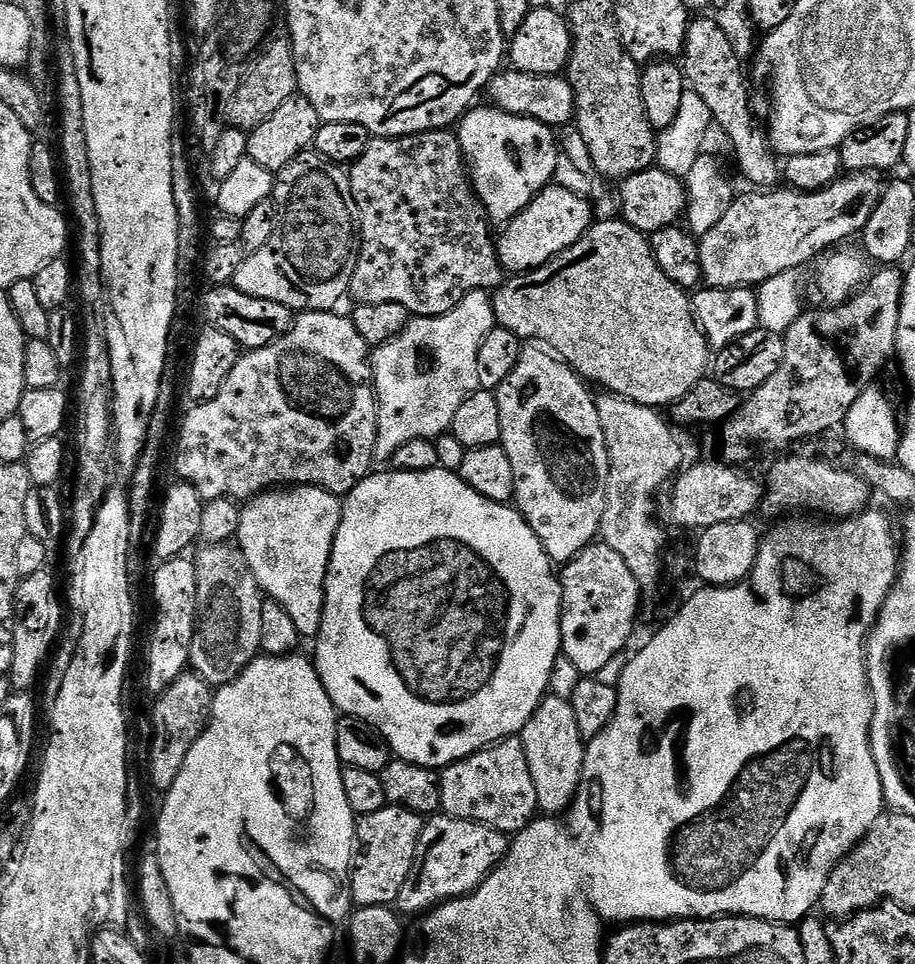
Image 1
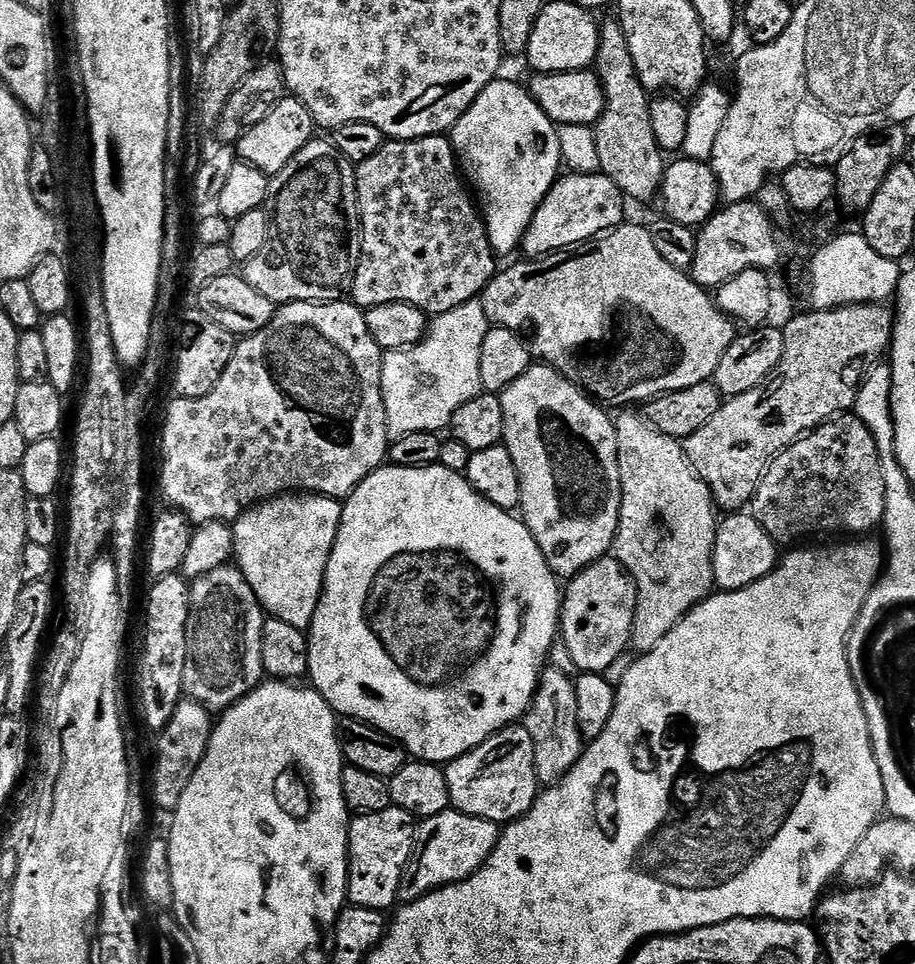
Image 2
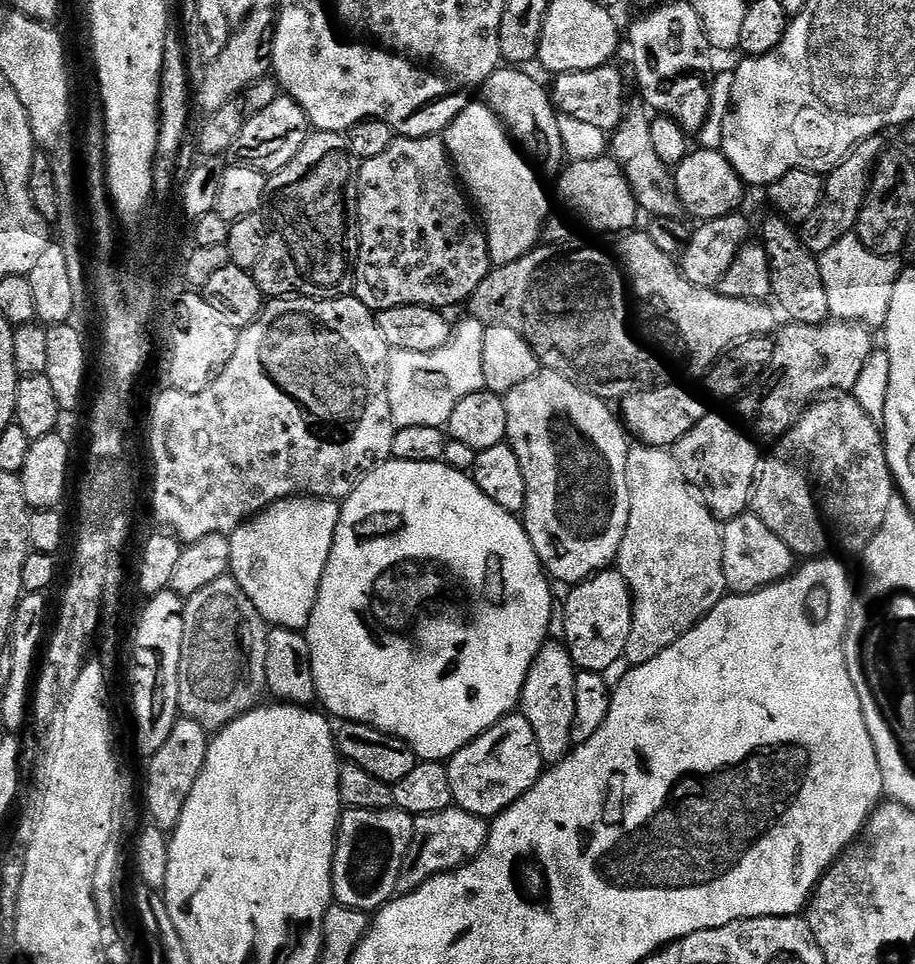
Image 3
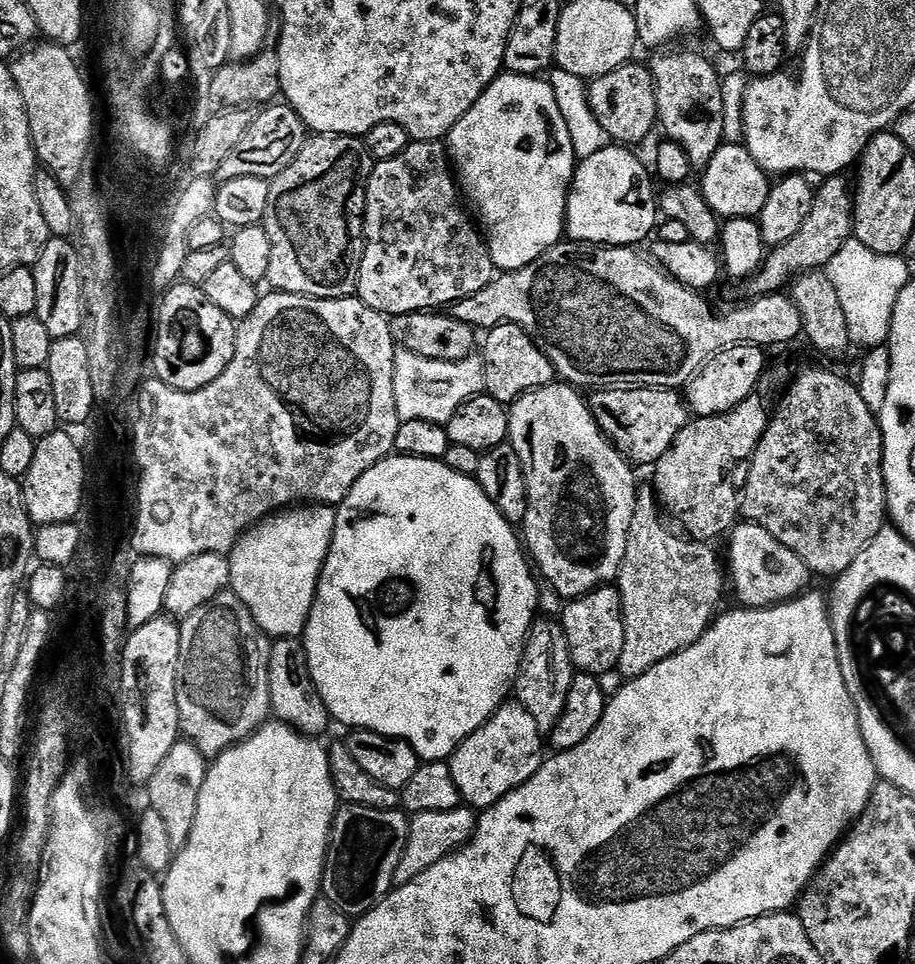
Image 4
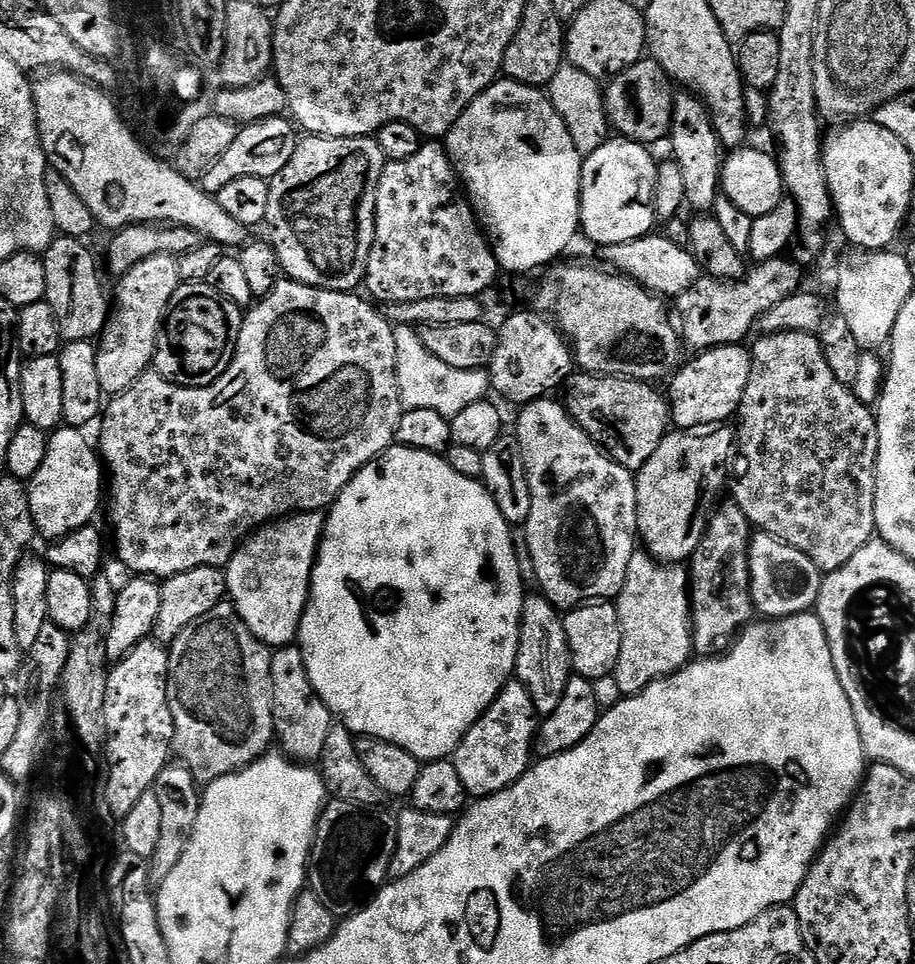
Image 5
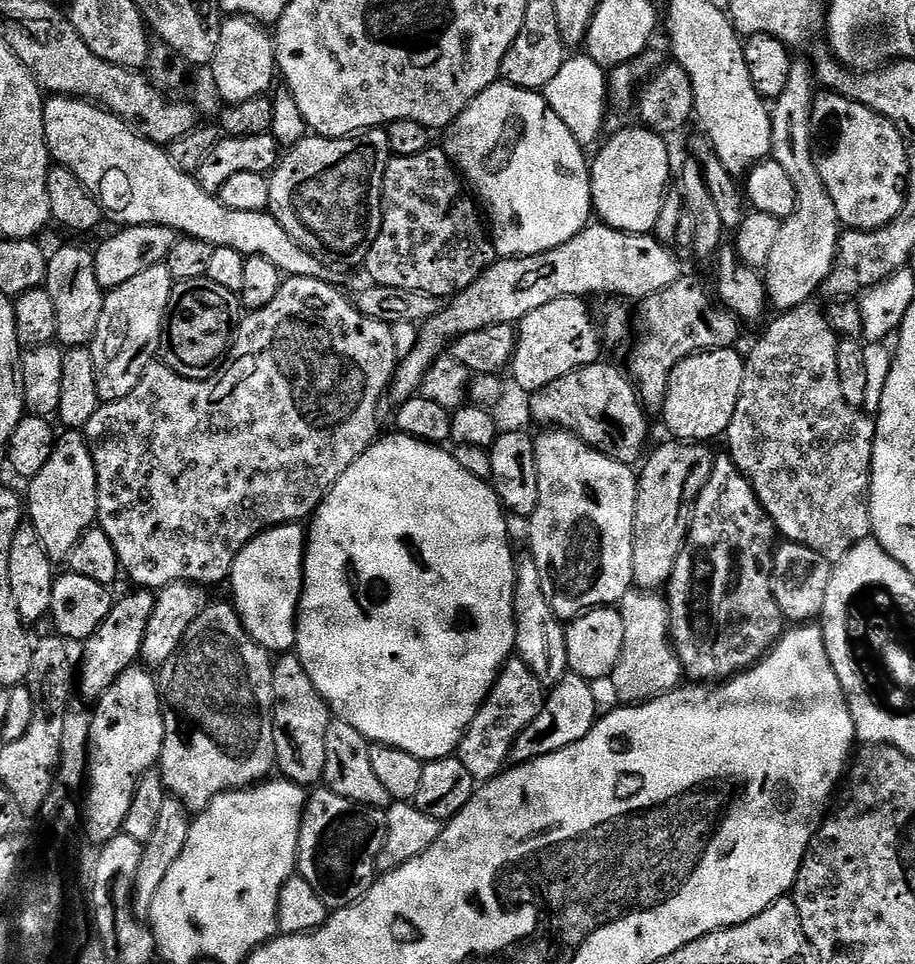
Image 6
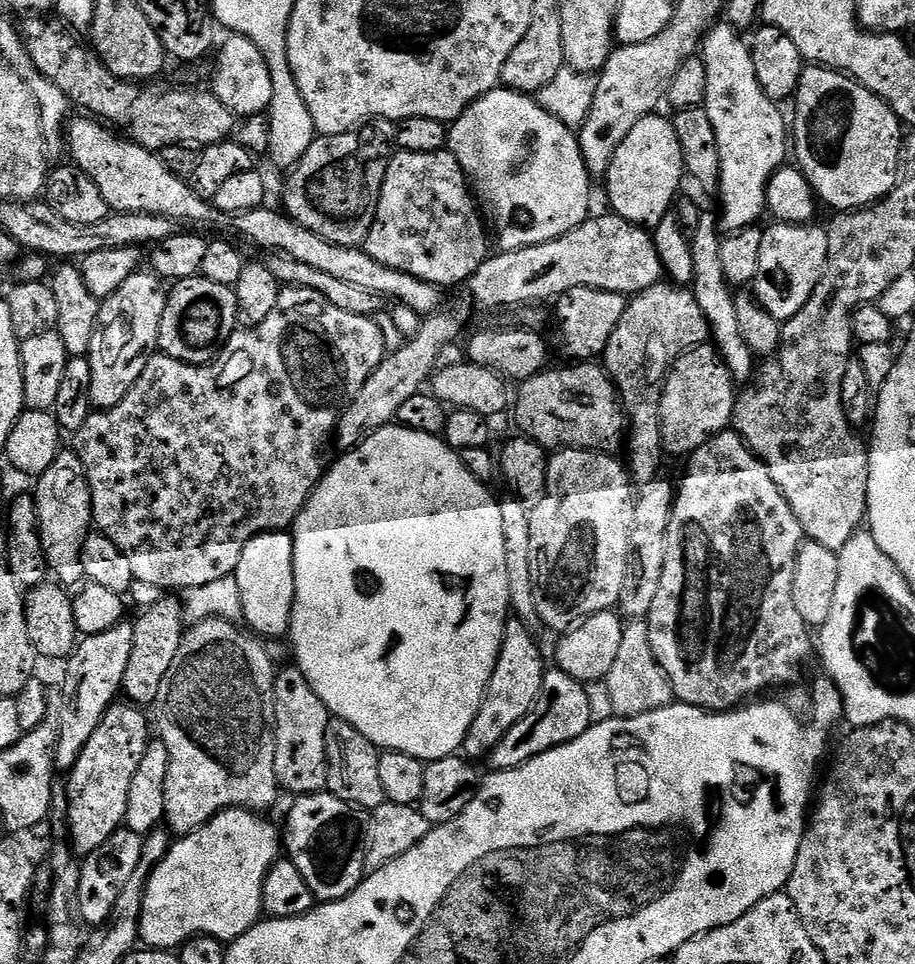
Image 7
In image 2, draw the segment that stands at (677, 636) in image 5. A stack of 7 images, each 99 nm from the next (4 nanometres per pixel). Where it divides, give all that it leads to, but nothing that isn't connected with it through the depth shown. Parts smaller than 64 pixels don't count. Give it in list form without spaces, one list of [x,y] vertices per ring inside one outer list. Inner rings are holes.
[[[624,410],[619,417],[615,417],[616,437],[618,438],[618,474],[620,475],[620,485],[622,486],[622,506],[620,507],[620,525],[616,531],[616,543],[614,545],[614,559],[620,563],[631,576],[632,581],[636,583],[636,613],[634,614],[634,626],[632,627],[631,647],[637,648],[637,653],[643,654],[654,650],[654,646],[658,646],[658,642],[662,642],[662,638],[666,638],[666,634],[670,634],[670,630],[674,630],[674,626],[678,626],[678,622],[682,622],[682,618],[692,608],[707,600],[713,595],[716,579],[714,578],[714,566],[712,565],[712,555],[714,554],[714,542],[716,541],[716,530],[718,527],[717,505],[712,499],[712,491],[700,481],[700,475],[694,470],[694,466],[690,466],[688,456],[684,452],[684,445],[681,441],[675,440],[672,436],[662,434],[662,430],[658,430],[649,422],[647,415],[640,416],[636,410]]]

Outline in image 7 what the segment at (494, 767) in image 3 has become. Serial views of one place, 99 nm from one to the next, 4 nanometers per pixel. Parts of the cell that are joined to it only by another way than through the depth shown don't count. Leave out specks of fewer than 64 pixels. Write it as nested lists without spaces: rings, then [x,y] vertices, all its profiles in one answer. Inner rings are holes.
[[[509,619],[504,628],[502,646],[498,654],[498,662],[494,666],[494,674],[488,683],[488,689],[484,691],[484,701],[478,710],[478,718],[470,726],[470,730],[464,739],[463,755],[473,762],[491,757],[494,746],[530,714],[534,702],[538,698],[538,690],[542,690],[542,678],[546,671],[544,656],[540,648],[532,644],[528,637],[529,629],[521,620]]]

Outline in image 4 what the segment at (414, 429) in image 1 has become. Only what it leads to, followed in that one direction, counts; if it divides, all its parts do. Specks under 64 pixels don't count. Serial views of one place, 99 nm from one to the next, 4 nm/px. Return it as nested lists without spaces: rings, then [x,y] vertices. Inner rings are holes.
[[[397,351],[394,362],[394,398],[401,421],[425,420],[447,425],[450,418],[470,398],[484,392],[484,361],[479,355],[458,362],[438,362],[413,352]]]

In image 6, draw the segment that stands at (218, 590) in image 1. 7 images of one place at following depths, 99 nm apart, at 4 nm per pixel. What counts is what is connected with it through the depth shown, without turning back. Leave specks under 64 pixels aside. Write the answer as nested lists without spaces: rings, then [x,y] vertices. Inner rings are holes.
[[[209,603],[198,618],[186,630],[186,638],[178,646],[178,650],[168,659],[164,667],[159,669],[158,683],[160,685],[160,701],[164,711],[164,725],[166,726],[166,738],[162,746],[162,754],[158,771],[160,777],[164,779],[164,787],[175,799],[181,800],[187,806],[189,813],[199,814],[210,806],[214,798],[218,798],[223,792],[236,792],[240,788],[250,788],[261,782],[267,781],[273,775],[276,768],[276,751],[274,750],[274,726],[272,725],[272,666],[273,657],[250,638],[250,634],[242,626],[240,615],[231,603],[216,604]]]

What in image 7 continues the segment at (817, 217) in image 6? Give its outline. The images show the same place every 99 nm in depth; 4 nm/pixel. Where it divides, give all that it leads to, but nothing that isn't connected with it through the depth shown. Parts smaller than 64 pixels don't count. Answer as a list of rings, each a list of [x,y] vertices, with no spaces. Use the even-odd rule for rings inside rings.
[[[779,222],[769,223],[769,228],[763,229],[762,250],[758,250],[758,266],[750,285],[750,291],[756,297],[756,301],[762,305],[778,321],[786,321],[810,298],[812,291],[818,286],[822,278],[824,268],[828,265],[828,230],[827,227],[818,226],[819,223],[810,224],[782,224]]]

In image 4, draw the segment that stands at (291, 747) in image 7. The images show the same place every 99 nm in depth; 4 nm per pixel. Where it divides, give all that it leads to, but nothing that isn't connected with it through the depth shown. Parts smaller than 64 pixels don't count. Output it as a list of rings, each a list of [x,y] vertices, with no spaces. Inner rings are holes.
[[[280,638],[273,643],[268,677],[270,678],[272,716],[279,723],[299,732],[301,736],[323,737],[323,732],[327,730],[328,724],[330,725],[330,717],[326,710],[326,702],[322,702],[322,694],[318,694],[314,686],[303,639]]]

